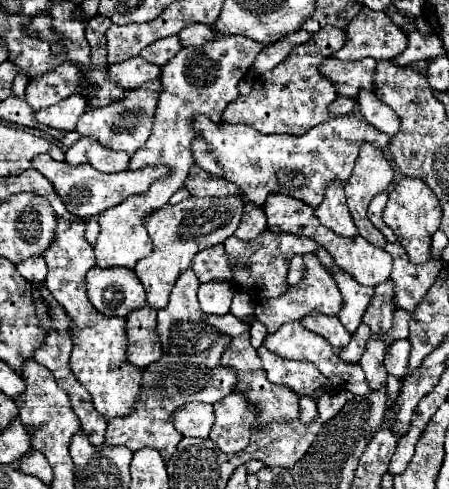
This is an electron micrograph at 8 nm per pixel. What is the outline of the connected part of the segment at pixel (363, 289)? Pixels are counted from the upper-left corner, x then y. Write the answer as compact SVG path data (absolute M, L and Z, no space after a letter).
M319 248L317 250L317 258L321 260L321 264L325 264L325 268L329 268L329 272L335 276L335 284L339 286L341 294L343 294L343 310L339 312L339 320L341 324L353 334L357 330L357 326L361 324L363 312L371 302L373 296L373 288L371 286L363 286L357 284L357 280L353 280L347 272L341 272L341 268L333 266L331 256Z

